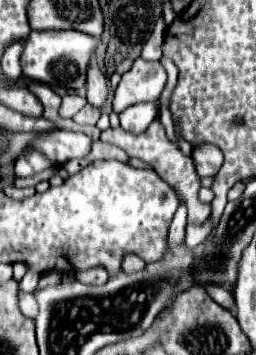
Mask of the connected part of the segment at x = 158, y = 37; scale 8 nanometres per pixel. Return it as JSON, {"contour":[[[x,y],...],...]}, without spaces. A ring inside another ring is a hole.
{"contour":[[[156,25],[156,29],[152,31],[152,37],[146,41],[144,49],[142,49],[142,57],[148,61],[158,61],[162,57],[162,41],[164,41],[164,33],[166,27]]]}

